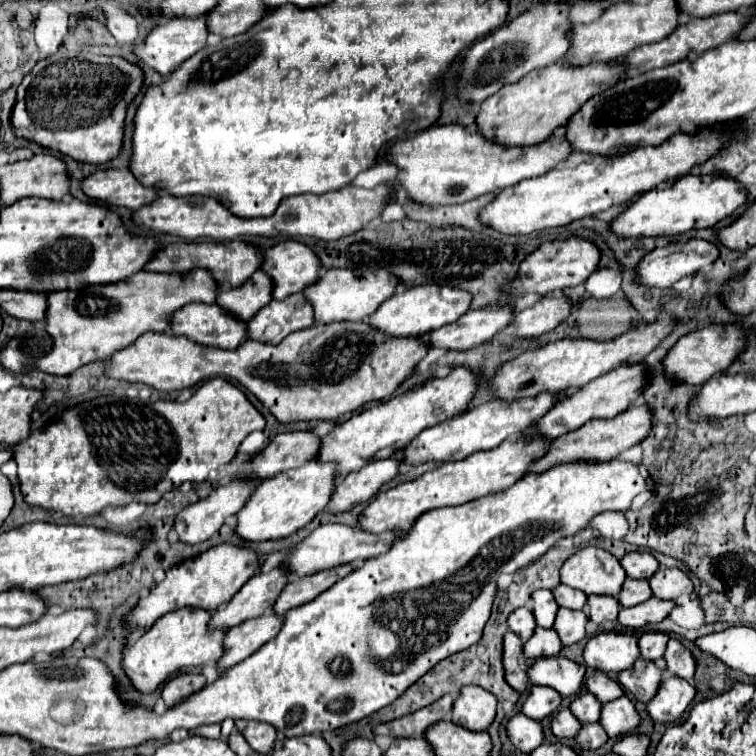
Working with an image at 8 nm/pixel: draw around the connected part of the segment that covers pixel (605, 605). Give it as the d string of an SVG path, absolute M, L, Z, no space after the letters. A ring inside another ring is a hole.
M588 597L588 619L596 625L602 625L606 621L614 621L620 611L620 603L614 597Z

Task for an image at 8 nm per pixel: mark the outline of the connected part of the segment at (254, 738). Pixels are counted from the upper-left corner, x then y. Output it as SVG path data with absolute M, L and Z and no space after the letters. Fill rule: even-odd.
M236 721L238 731L244 735L244 739L250 743L250 747L258 753L270 753L272 745L276 741L276 729L262 721Z

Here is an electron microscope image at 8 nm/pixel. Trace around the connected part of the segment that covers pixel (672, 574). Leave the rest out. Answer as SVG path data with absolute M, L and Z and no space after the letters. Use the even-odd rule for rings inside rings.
M658 569L650 579L652 595L664 601L676 601L680 595L692 595L694 585L680 569Z

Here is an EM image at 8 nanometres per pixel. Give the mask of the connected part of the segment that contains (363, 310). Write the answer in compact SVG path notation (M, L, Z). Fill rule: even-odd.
M328 269L302 293L314 309L316 323L326 325L334 321L364 321L364 317L372 315L380 307L380 303L392 297L396 285L396 277L390 277L386 269L366 273L360 273L358 269Z

